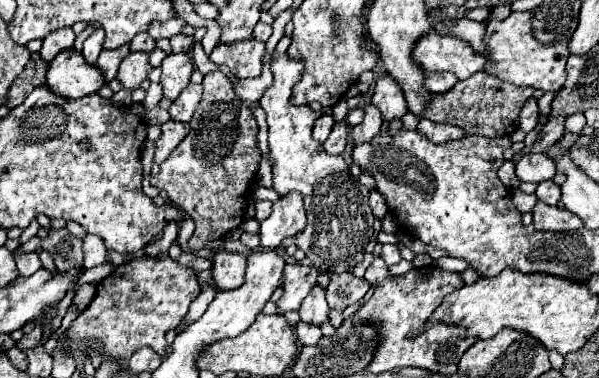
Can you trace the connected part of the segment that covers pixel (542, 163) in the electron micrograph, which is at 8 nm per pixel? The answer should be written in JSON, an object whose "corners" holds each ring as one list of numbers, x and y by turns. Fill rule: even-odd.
{"corners":[[526,154,516,164,516,174,522,182,542,182,552,180,556,174,556,166,544,154]]}

